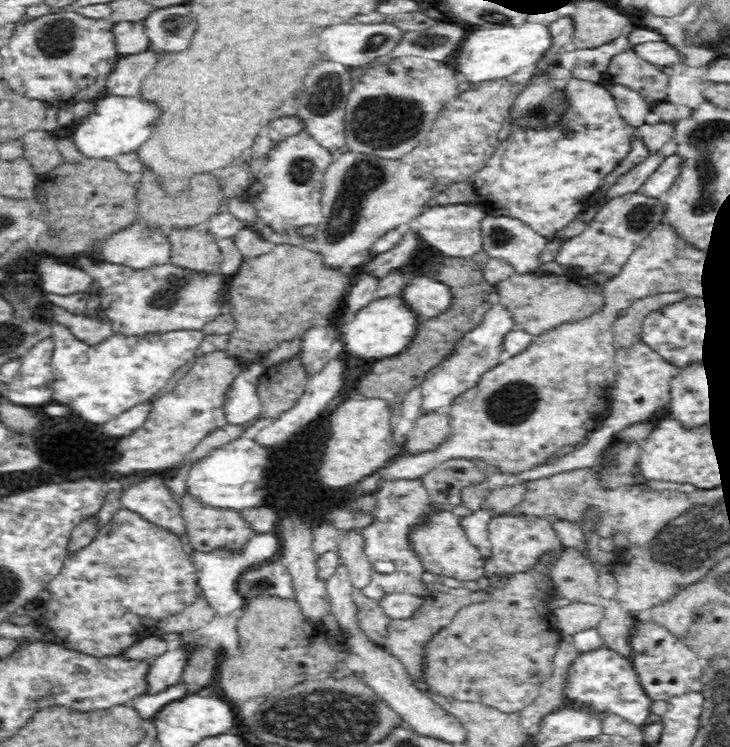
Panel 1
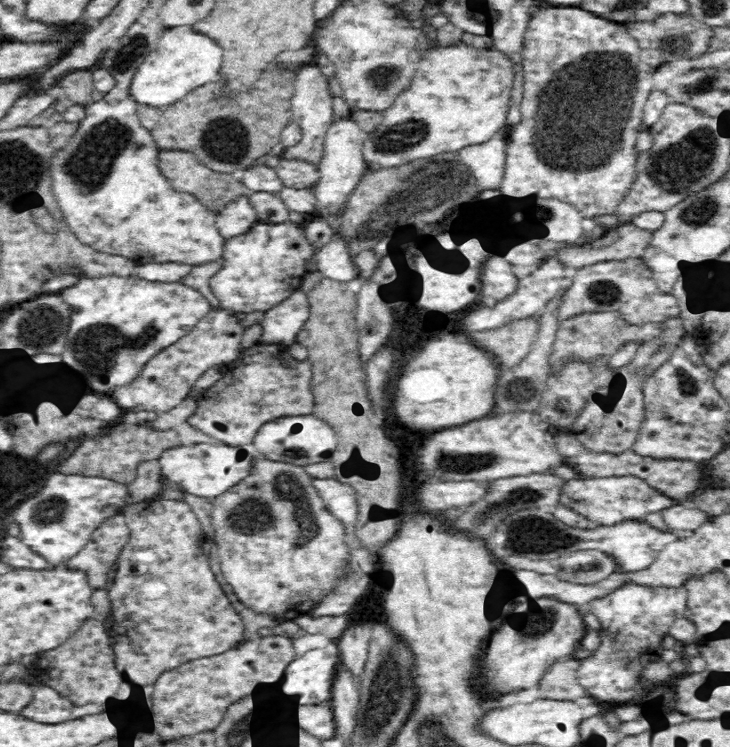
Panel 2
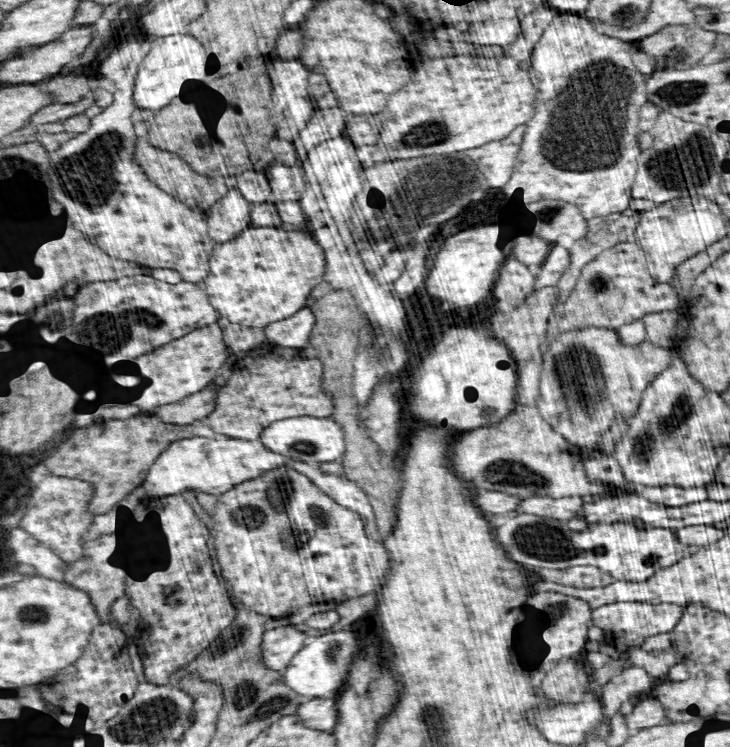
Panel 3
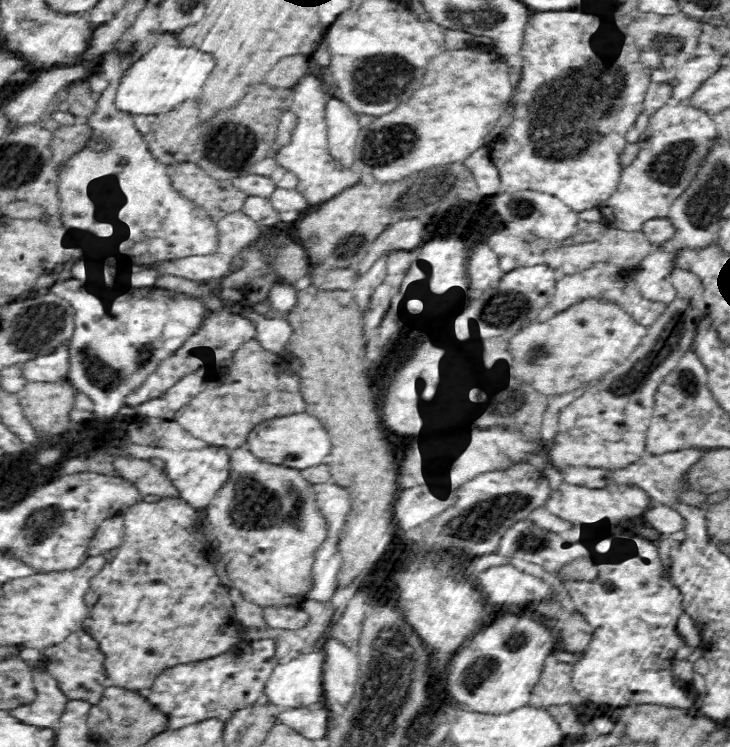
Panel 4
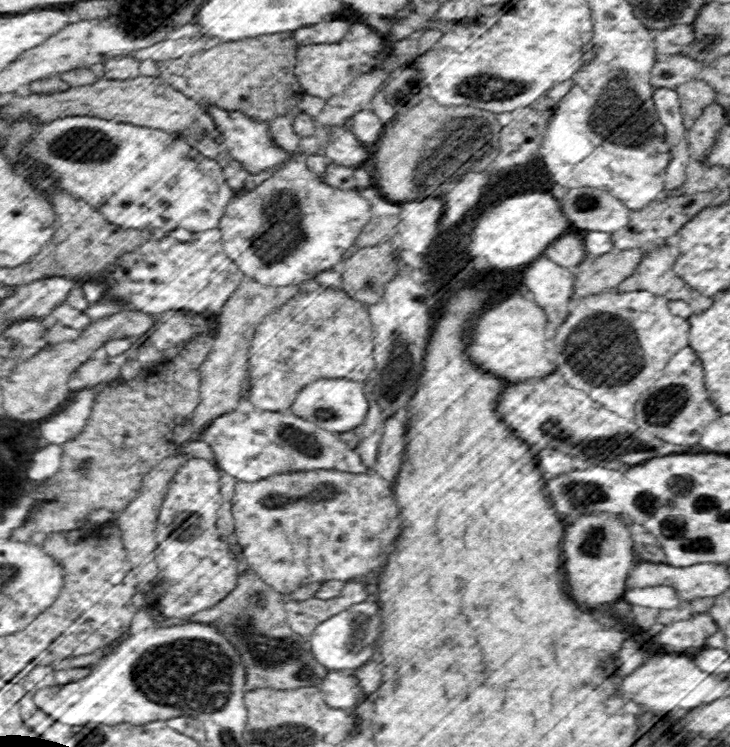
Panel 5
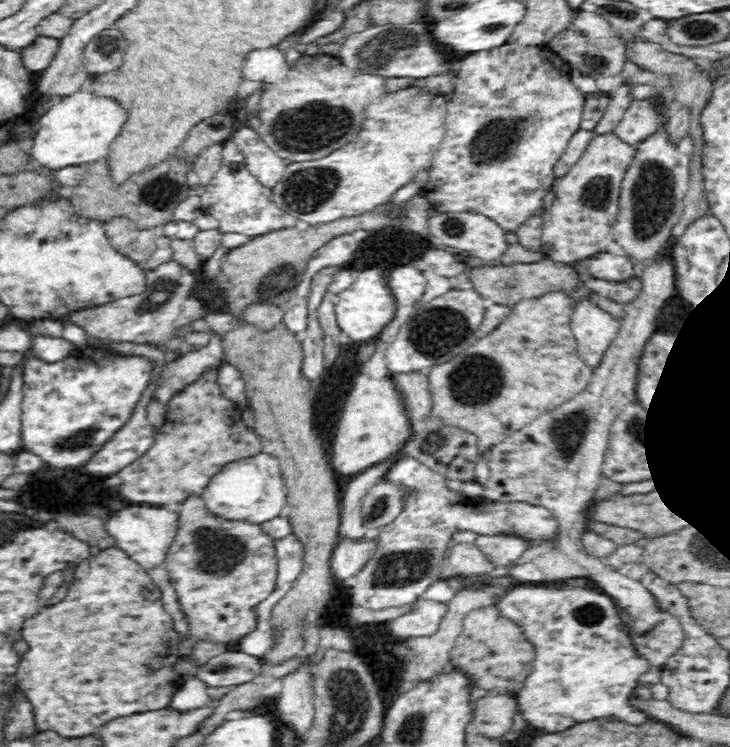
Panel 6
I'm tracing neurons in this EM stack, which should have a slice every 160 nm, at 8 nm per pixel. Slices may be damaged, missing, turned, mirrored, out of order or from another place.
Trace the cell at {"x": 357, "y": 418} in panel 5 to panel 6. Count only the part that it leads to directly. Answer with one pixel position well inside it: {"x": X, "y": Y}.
{"x": 249, "y": 489}

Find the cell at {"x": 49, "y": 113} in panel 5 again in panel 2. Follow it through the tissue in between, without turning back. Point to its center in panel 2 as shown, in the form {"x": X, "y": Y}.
{"x": 186, "y": 175}

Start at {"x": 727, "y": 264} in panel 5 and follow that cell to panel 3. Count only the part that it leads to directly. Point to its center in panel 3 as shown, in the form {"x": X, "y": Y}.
{"x": 685, "y": 225}

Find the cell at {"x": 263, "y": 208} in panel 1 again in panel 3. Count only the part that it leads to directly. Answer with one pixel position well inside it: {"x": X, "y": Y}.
{"x": 292, "y": 109}

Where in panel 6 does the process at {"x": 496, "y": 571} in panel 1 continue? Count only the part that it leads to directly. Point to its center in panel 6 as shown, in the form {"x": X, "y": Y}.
{"x": 407, "y": 558}

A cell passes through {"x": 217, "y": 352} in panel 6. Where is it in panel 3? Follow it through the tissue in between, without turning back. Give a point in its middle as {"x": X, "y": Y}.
{"x": 171, "y": 373}

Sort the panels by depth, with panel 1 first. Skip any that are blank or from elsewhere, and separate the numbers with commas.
1, 6, 4, 2, 3, 5

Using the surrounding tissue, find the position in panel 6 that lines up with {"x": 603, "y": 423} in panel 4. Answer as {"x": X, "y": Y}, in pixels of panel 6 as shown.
{"x": 546, "y": 456}

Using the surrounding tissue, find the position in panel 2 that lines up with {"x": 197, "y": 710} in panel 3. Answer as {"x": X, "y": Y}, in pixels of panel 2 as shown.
{"x": 193, "y": 706}

